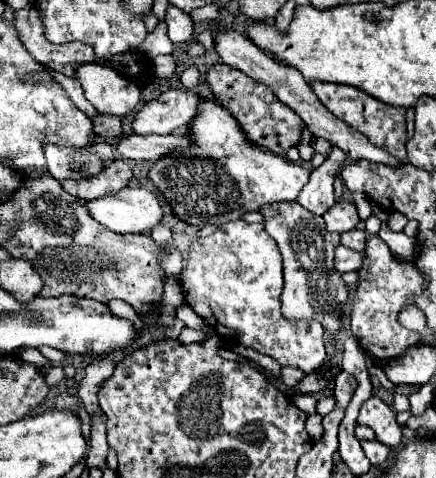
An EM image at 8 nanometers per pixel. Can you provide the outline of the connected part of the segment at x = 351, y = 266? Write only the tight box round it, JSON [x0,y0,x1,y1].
[334,246,364,272]

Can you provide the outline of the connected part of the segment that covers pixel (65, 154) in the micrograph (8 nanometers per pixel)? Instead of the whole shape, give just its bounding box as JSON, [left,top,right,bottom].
[44,144,102,180]

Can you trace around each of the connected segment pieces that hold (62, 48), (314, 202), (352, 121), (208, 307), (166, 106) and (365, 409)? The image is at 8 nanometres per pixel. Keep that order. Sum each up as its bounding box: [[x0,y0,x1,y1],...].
[[14,6,96,76],[296,146,346,216],[310,80,406,160],[180,220,326,372],[132,88,200,134],[356,396,402,450]]

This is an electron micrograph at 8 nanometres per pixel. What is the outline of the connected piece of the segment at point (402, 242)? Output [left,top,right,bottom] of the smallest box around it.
[370,204,416,260]

